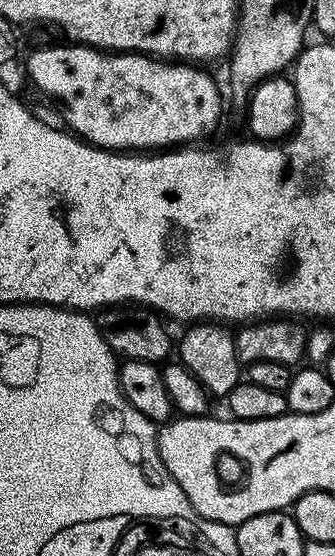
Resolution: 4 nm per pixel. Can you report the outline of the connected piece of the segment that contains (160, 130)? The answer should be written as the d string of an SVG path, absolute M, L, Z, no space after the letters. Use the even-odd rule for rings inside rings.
M64 44L68 46L44 46L41 50L36 50L28 58L28 78L32 81L32 86L40 94L45 94L52 102L57 102L64 109L63 125L69 131L75 132L83 141L91 142L92 145L100 147L102 150L113 152L159 152L169 148L179 148L185 144L196 144L207 134L212 134L216 130L216 125L220 122L220 90L216 87L216 82L207 74L207 69L196 64L173 64L168 60L151 57L147 54L129 54L127 52L109 52L106 50L96 50L93 46L81 46L79 44Z

